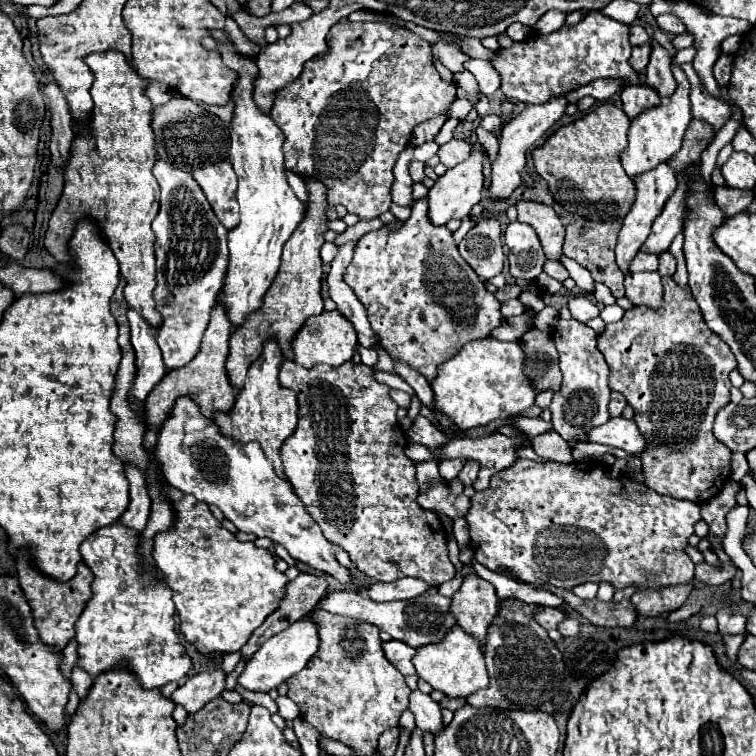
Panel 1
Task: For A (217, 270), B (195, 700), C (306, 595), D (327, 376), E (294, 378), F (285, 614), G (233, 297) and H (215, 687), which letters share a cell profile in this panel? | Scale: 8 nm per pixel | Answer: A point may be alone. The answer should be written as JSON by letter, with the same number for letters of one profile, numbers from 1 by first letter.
{"A":1,"B":2,"C":3,"D":4,"E":4,"F":3,"G":5,"H":2}

